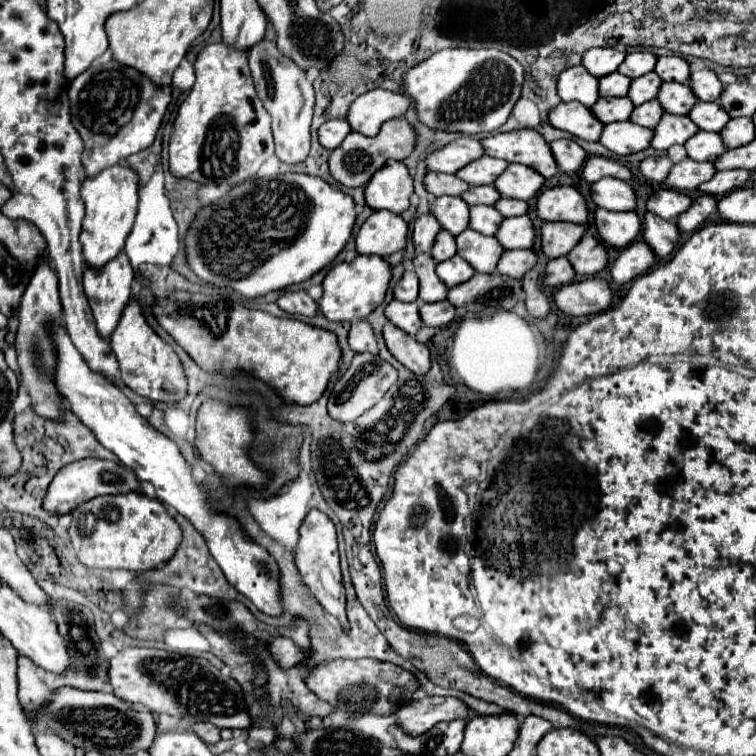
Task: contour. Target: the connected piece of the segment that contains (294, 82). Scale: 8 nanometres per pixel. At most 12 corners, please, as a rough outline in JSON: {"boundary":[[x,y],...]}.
{"boundary":[[261,40],[249,50],[259,100],[271,114],[279,160],[311,146],[313,84]]}

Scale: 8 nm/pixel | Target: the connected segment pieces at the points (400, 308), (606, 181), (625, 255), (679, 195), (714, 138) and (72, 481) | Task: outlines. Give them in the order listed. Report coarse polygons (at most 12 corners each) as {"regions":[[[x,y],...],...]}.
{"regions":[[[393,300],[389,322],[415,336],[423,328],[419,304]],[[619,178],[591,184],[593,202],[607,210],[635,210],[635,188]],[[643,238],[611,262],[617,284],[645,274],[659,258]],[[661,188],[647,200],[647,210],[675,220],[693,198]],[[699,130],[685,142],[687,156],[713,162],[727,152],[721,134]],[[111,460],[65,464],[43,508],[63,516],[103,494],[139,490]]]}

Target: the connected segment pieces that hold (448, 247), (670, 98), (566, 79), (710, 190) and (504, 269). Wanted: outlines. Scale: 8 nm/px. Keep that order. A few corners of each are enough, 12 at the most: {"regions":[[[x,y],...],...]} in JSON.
{"regions":[[[439,232],[433,258],[443,262],[457,254],[455,238],[449,232]],[[663,82],[665,112],[689,114],[697,96],[687,84]],[[585,66],[559,74],[563,102],[591,108],[599,100],[599,78]],[[721,170],[699,192],[725,196],[749,180],[749,170]],[[505,250],[497,272],[523,278],[535,264],[533,250]]]}

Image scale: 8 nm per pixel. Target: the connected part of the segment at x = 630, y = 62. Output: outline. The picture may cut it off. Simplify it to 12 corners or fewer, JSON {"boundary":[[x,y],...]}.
{"boundary":[[651,52],[627,54],[617,70],[629,78],[651,72],[657,56]]}

